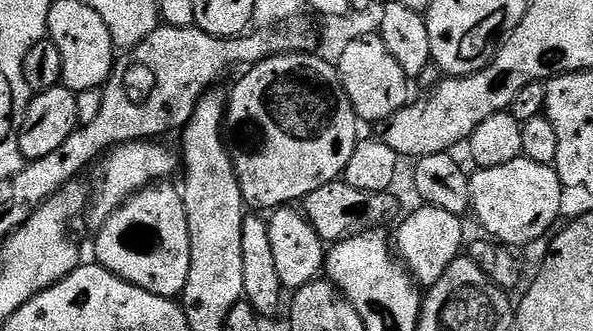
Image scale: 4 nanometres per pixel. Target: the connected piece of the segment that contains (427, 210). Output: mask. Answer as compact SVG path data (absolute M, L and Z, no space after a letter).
M423 203L418 207L420 209L413 210L400 223L395 237L393 233L393 249L416 282L420 286L430 287L437 283L437 279L441 279L441 275L445 275L449 263L456 261L464 252L464 222L457 215L453 215L436 205Z

